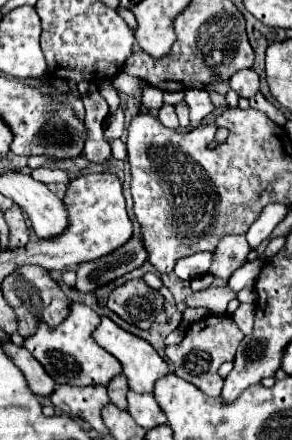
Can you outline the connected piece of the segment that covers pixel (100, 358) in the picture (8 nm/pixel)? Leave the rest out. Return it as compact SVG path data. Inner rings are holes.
M73 303L69 317L53 331L49 331L45 323L39 323L37 333L25 339L25 349L45 367L45 371L59 385L109 385L109 379L121 373L121 363L111 353L101 349L91 337L97 329L97 323L99 315L91 307Z

